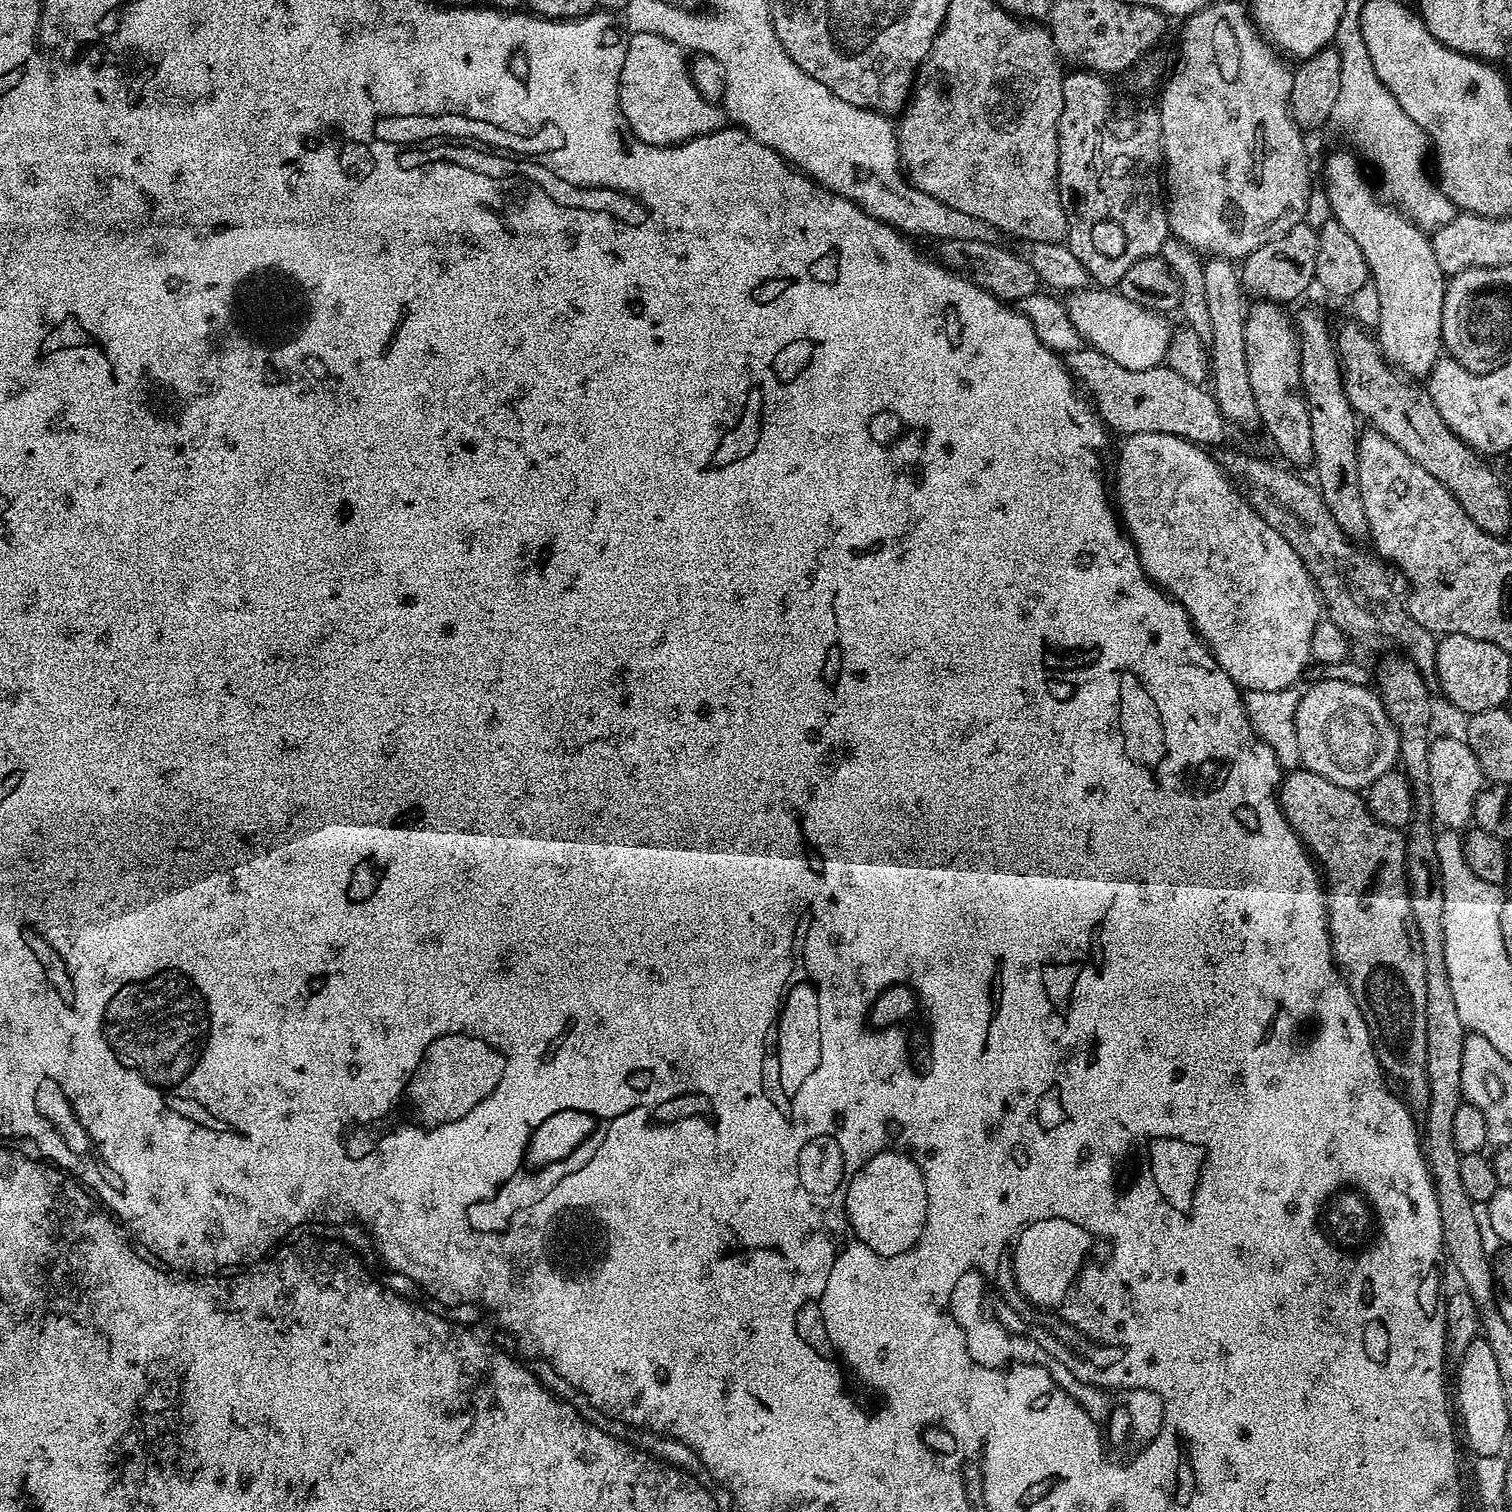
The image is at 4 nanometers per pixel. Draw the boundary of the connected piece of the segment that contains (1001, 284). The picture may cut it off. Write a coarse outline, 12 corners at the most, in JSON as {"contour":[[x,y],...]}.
{"contour":[[946,240],[939,263],[1001,302],[1038,290],[1034,266],[1003,243]]}

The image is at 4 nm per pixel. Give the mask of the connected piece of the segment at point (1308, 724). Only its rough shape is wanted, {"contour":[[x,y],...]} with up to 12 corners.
{"contour":[[1317,680],[1298,702],[1300,763],[1367,790],[1400,758],[1371,687]]}

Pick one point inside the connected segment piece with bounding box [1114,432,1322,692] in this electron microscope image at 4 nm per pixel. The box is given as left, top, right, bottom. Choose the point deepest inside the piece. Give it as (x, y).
(1251, 599)

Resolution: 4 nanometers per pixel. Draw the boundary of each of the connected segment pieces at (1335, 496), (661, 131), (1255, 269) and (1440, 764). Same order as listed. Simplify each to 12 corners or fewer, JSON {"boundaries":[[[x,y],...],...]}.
{"boundaries":[[[1294,320],[1315,483],[1349,540],[1369,535],[1358,417],[1333,329]],[[633,32],[619,75],[631,135],[675,147],[727,125],[679,45]],[[1305,222],[1244,257],[1240,283],[1264,302],[1313,287],[1320,233]],[[1460,737],[1428,746],[1431,808],[1437,825],[1473,821],[1486,781]]]}

